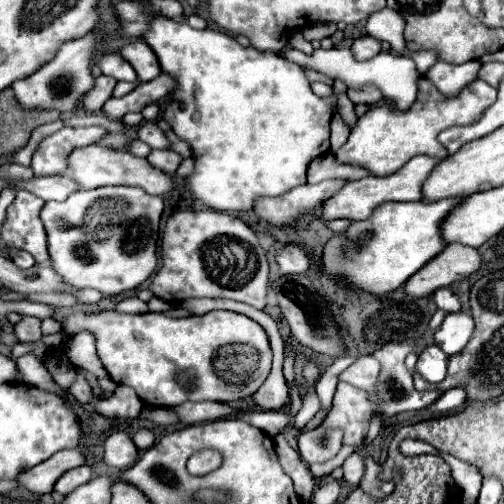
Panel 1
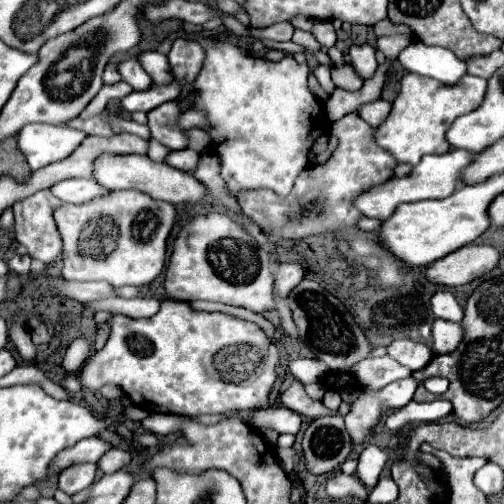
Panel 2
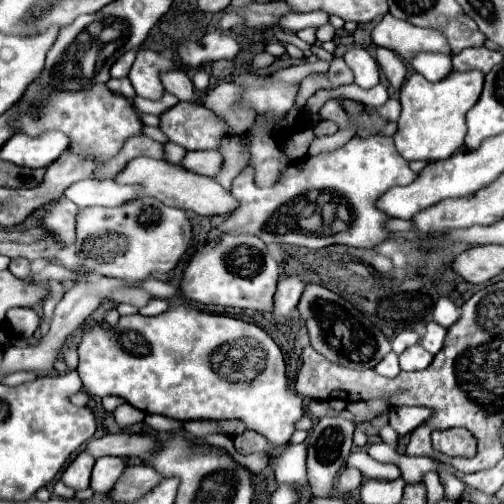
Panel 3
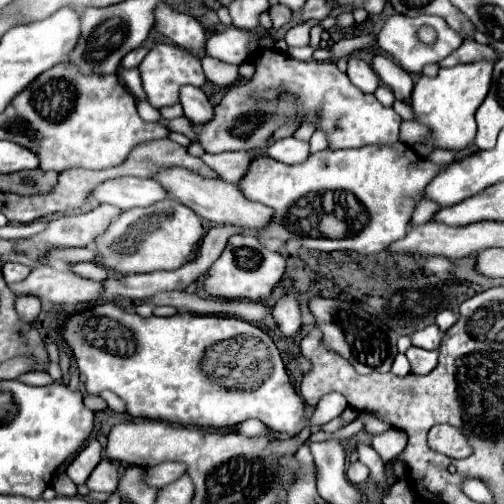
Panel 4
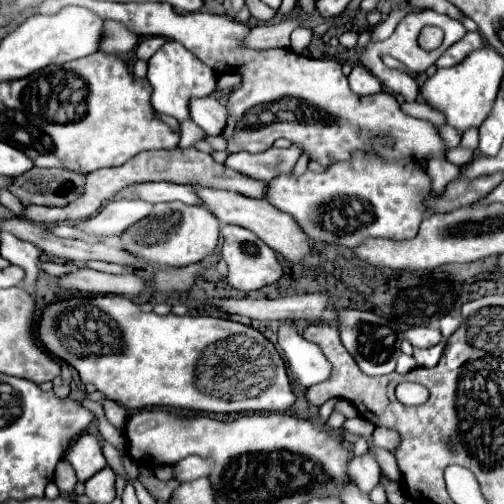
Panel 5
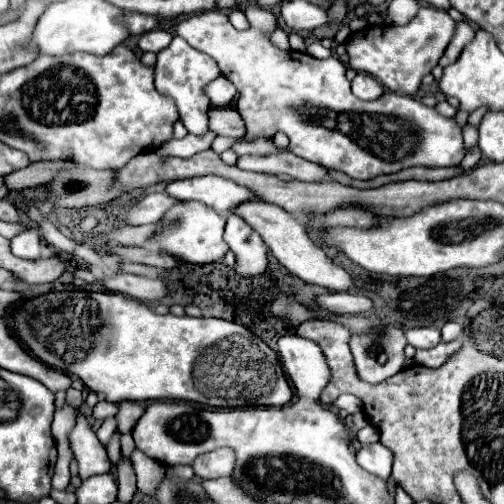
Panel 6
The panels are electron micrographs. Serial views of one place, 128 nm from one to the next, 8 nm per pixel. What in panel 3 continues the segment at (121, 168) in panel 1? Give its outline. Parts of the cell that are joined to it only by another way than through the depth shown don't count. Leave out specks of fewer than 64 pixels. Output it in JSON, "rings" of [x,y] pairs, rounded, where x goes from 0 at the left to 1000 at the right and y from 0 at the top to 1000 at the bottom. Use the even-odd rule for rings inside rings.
{"rings":[[[266,313],[254,321],[254,329],[226,349],[226,361],[234,365],[254,365],[254,369],[278,369],[282,385],[302,389],[317,397],[321,405],[361,413],[361,417],[381,417],[401,429],[421,429],[421,425],[456,425],[468,417],[468,397],[460,385],[452,385],[433,361],[425,361],[413,349],[397,349],[389,341],[377,341],[361,329],[341,329],[325,317],[302,317],[302,313]]]}

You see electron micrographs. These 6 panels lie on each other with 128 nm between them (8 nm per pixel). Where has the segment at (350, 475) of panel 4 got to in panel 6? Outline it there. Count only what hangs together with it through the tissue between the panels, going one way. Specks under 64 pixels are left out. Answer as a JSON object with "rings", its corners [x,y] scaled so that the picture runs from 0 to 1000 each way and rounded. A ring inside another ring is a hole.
{"rings":[[[754,877],[714,889],[706,909],[710,909],[710,921],[726,937],[734,937],[758,952],[770,952],[770,944],[778,937],[778,897],[770,897],[770,889],[762,889]]]}

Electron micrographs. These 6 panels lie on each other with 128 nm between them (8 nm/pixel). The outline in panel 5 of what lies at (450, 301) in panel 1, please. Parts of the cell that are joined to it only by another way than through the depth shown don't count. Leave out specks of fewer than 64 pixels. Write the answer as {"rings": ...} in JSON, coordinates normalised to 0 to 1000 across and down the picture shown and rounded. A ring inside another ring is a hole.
{"rings":[[[885,623],[885,627],[873,631],[873,659],[877,659],[881,671],[889,671],[909,647],[913,647],[909,631],[901,631],[901,627],[893,627],[893,623]]]}

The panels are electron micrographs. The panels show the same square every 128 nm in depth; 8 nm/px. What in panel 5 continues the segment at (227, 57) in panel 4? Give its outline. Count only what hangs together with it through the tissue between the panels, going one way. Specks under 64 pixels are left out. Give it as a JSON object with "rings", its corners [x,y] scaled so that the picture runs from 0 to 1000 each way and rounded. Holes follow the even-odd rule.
{"rings":[[[587,32],[560,40],[556,48],[512,48],[496,56],[492,71],[484,75],[484,91],[492,95],[571,95],[575,91],[575,63],[591,56]]]}

